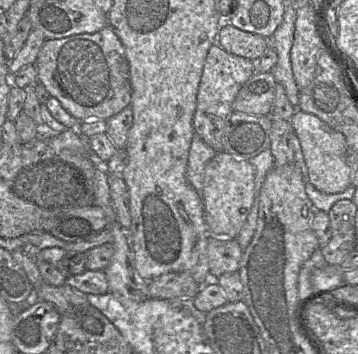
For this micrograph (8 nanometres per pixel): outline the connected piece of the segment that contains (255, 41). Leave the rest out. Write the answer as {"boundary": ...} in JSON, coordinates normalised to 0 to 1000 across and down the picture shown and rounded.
{"boundary":[[[623,62],[606,99],[606,124],[640,153],[707,169],[735,158],[751,133],[751,113]]]}

